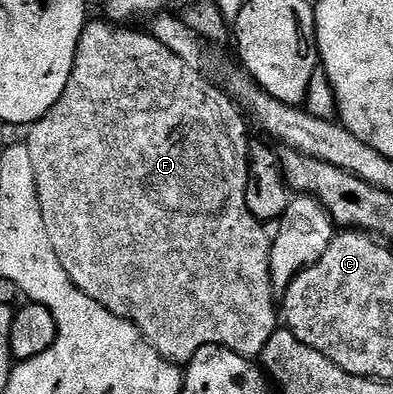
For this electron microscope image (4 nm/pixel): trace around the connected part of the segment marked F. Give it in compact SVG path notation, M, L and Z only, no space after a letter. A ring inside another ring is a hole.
M89 21L85 25L82 36L78 40L78 48L74 56L74 68L70 72L70 80L66 80L66 92L62 92L62 96L58 96L54 108L50 108L50 112L46 112L44 118L39 118L37 122L33 122L26 130L26 134L28 134L26 145L30 148L30 160L34 163L34 180L38 188L42 220L46 220L46 232L50 232L50 244L54 244L54 252L58 252L58 260L62 260L62 268L66 268L66 276L70 276L72 283L82 292L86 292L86 296L90 296L90 300L98 300L98 304L102 304L102 308L106 308L106 312L114 312L114 316L134 324L134 328L138 328L140 335L168 362L187 364L191 362L192 357L198 352L198 348L206 348L206 344L225 346L249 360L259 359L266 348L266 340L270 340L270 336L274 336L274 332L278 329L278 302L277 299L276 302L272 299L274 297L272 277L270 276L272 239L268 237L265 223L259 222L250 212L250 208L246 208L246 180L248 179L250 137L248 138L248 126L244 123L243 116L240 115L243 113L220 87L203 78L198 72L194 72L194 68L190 68L190 64L186 64L186 60L178 60L178 56L174 56L174 52L170 52L170 48L166 48L166 44L158 44L158 40L152 37L151 33L144 32L144 34L139 34L136 30L128 30L132 28L121 28L111 21L103 21Z

